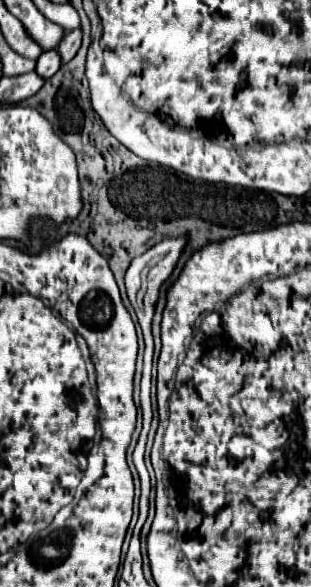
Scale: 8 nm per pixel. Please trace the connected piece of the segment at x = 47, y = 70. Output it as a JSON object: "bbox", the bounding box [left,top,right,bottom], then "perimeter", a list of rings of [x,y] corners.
{"bbox":[36,50,60,80],"perimeter":[[[56,50],[42,52],[42,56],[36,62],[36,74],[44,76],[44,80],[54,76],[58,72],[58,68],[60,68],[60,54]]]}

